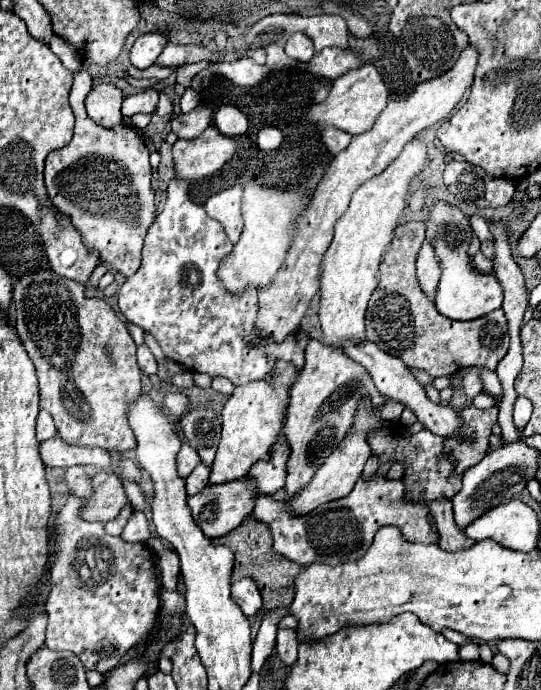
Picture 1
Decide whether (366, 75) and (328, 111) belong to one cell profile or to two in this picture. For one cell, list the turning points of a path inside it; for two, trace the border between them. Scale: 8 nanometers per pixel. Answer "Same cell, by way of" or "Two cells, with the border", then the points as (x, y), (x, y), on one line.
Same cell, by way of (338, 89)

